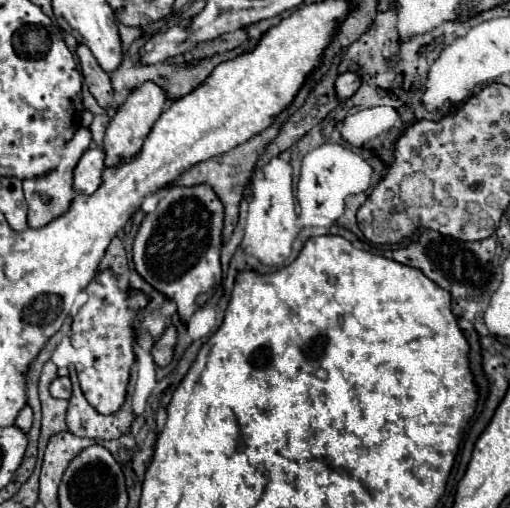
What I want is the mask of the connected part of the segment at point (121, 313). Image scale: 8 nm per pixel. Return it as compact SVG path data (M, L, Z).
M111 271L97 275L85 291L89 293L89 301L79 309L71 325L71 345L81 355L75 367L85 399L97 407L97 411L109 415L109 411L117 411L125 401L129 369L135 361L133 319L137 311L147 305L147 297L139 291L121 291Z

